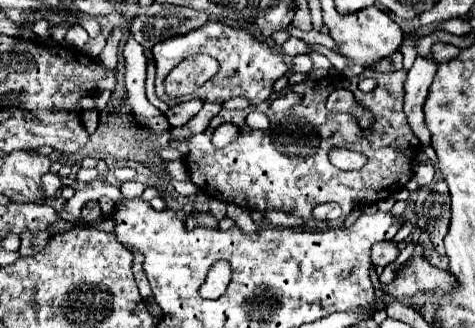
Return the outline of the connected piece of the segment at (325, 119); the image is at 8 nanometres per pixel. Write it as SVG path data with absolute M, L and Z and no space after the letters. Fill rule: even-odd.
M400 69L394 73L382 73L378 77L378 87L370 93L362 93L354 87L350 89L354 91L358 103L374 113L374 125L370 131L362 131L352 115L332 113L324 107L328 95L342 87L340 77L302 81L290 87L292 91L300 93L302 101L284 113L274 113L266 103L264 113L270 119L270 127L266 131L250 129L246 125L246 109L222 109L204 133L188 139L190 151L184 157L184 163L188 167L190 181L198 185L200 191L210 199L234 203L244 209L258 209L262 213L264 209L286 211L302 217L308 227L318 227L318 221L312 217L312 209L316 205L334 201L342 207L342 215L336 221L330 221L328 227L340 227L352 209L388 199L390 195L398 193L414 175L412 159L420 149L420 141L408 127L406 115L402 111L404 79L406 71ZM222 123L238 125L240 135L224 149L216 149L212 145L212 133ZM332 147L360 151L368 157L368 163L356 173L340 171L328 159L328 151Z

